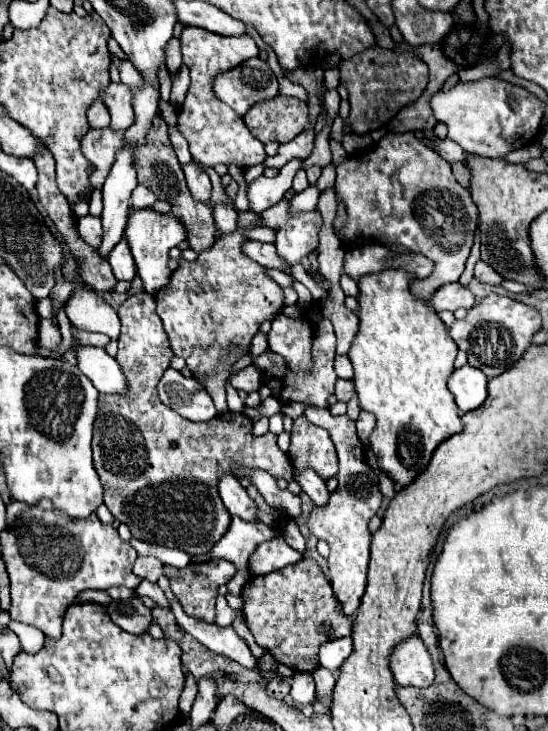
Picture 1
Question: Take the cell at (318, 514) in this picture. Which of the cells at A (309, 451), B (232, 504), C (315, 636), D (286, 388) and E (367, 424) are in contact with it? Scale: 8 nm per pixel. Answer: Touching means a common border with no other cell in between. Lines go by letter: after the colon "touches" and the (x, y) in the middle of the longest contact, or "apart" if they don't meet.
A: touches (329, 436)
B: apart
C: touches (338, 601)
D: touches (317, 406)
E: touches (358, 436)

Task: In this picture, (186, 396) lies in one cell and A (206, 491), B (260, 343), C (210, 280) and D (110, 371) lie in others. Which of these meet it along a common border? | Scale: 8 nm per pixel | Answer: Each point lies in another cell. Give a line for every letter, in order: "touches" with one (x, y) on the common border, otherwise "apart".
A: touches (174, 410)
B: apart
C: touches (212, 400)
D: apart

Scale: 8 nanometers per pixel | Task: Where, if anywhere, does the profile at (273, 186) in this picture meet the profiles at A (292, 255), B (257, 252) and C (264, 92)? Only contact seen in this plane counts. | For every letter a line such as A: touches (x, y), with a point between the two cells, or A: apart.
A: touches (271, 206)
B: apart
C: apart

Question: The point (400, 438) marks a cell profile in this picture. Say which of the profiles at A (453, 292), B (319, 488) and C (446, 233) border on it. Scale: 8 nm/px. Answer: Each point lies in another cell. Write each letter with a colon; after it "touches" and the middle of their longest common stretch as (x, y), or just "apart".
A: touches (431, 307)
B: apart
C: touches (415, 295)

